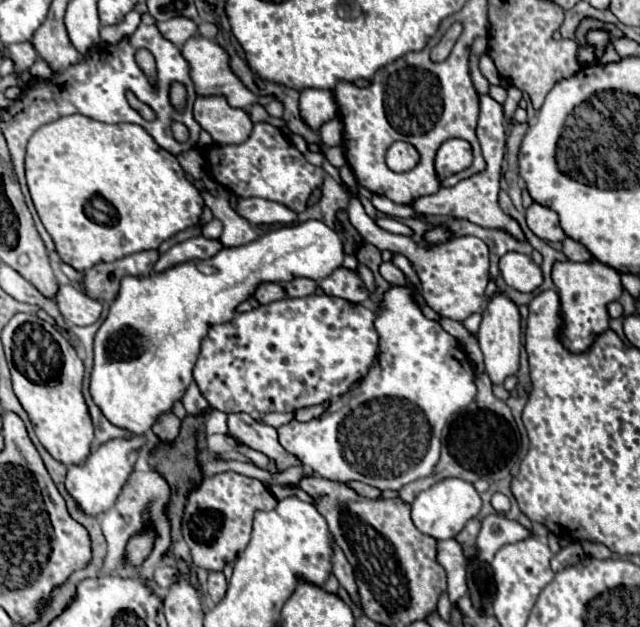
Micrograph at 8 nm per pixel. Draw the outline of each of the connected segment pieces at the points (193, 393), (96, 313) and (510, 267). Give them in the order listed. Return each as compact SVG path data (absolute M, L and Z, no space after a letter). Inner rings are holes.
M195 382L187 388L187 392L185 392L185 396L183 396L181 402L183 402L187 414L191 414L191 416L207 414L207 410L209 410L209 404L207 404L207 400L201 396L201 392L199 392L199 388L197 388Z
M59 284L57 290L57 306L61 314L65 316L67 322L77 324L77 326L87 326L93 324L101 316L101 302L87 296L79 286L75 284Z
M507 252L499 260L499 270L507 286L519 292L533 292L543 282L541 268L531 260L531 256L525 256L519 252Z

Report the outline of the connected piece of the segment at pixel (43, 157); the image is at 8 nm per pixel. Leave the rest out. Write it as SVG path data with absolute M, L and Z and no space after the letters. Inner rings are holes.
M83 114L63 116L41 126L29 138L25 174L35 210L53 238L61 262L81 272L99 262L115 262L135 252L159 248L163 240L195 226L203 210L203 198L187 180L177 158L163 150L139 124L105 124ZM97 198L109 204L105 212L91 204Z

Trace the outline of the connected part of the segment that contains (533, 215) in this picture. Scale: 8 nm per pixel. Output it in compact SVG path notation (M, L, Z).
M535 202L527 208L527 226L535 236L547 242L563 242L567 236L559 226L559 216L551 208Z

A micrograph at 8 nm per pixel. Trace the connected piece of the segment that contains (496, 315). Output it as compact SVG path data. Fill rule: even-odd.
M495 292L491 300L485 304L481 328L477 332L477 340L481 344L481 352L485 356L485 372L489 374L493 384L501 384L507 376L515 374L519 368L519 348L521 348L521 316L517 304L505 294Z

